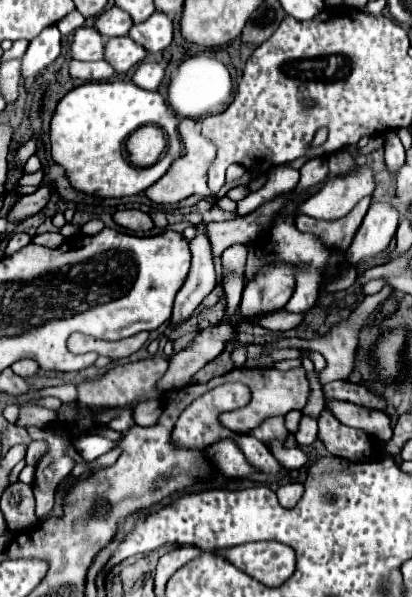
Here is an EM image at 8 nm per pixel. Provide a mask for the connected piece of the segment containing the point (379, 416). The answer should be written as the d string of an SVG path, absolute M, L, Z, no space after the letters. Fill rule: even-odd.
M332 401L332 413L344 423L354 429L366 431L376 439L388 441L392 437L390 417L384 411L372 411L360 405L352 405L346 401Z

